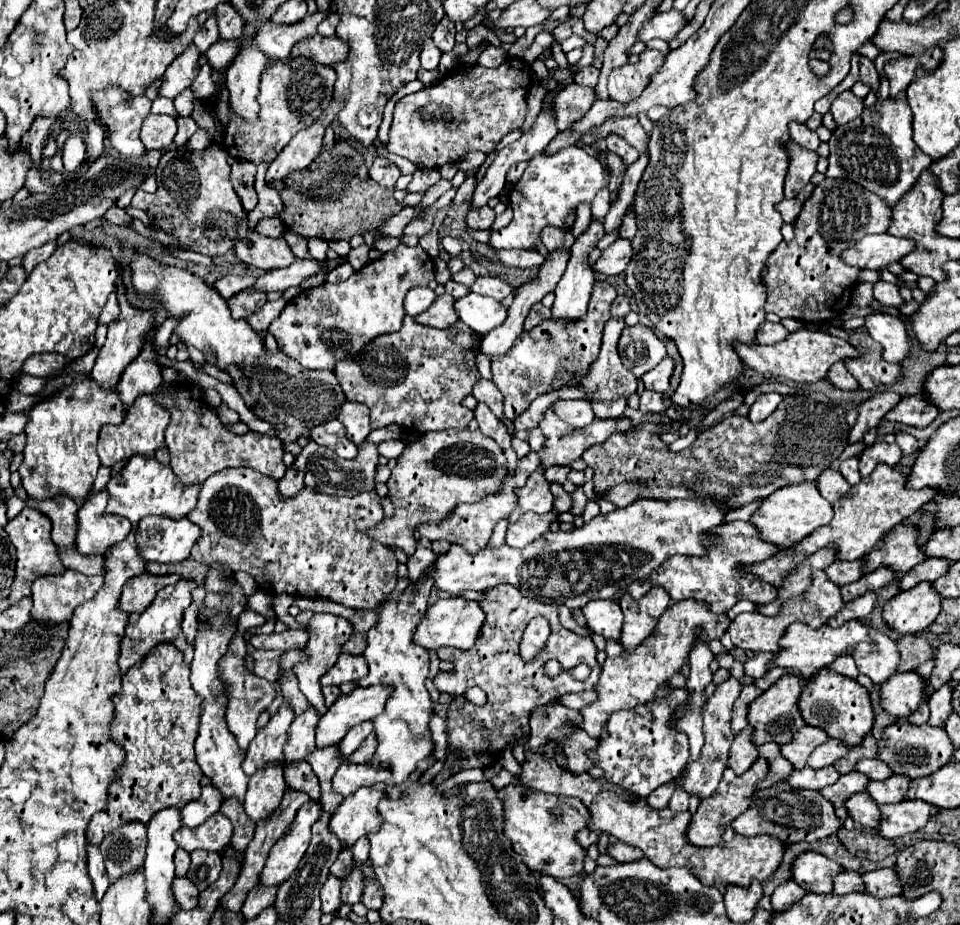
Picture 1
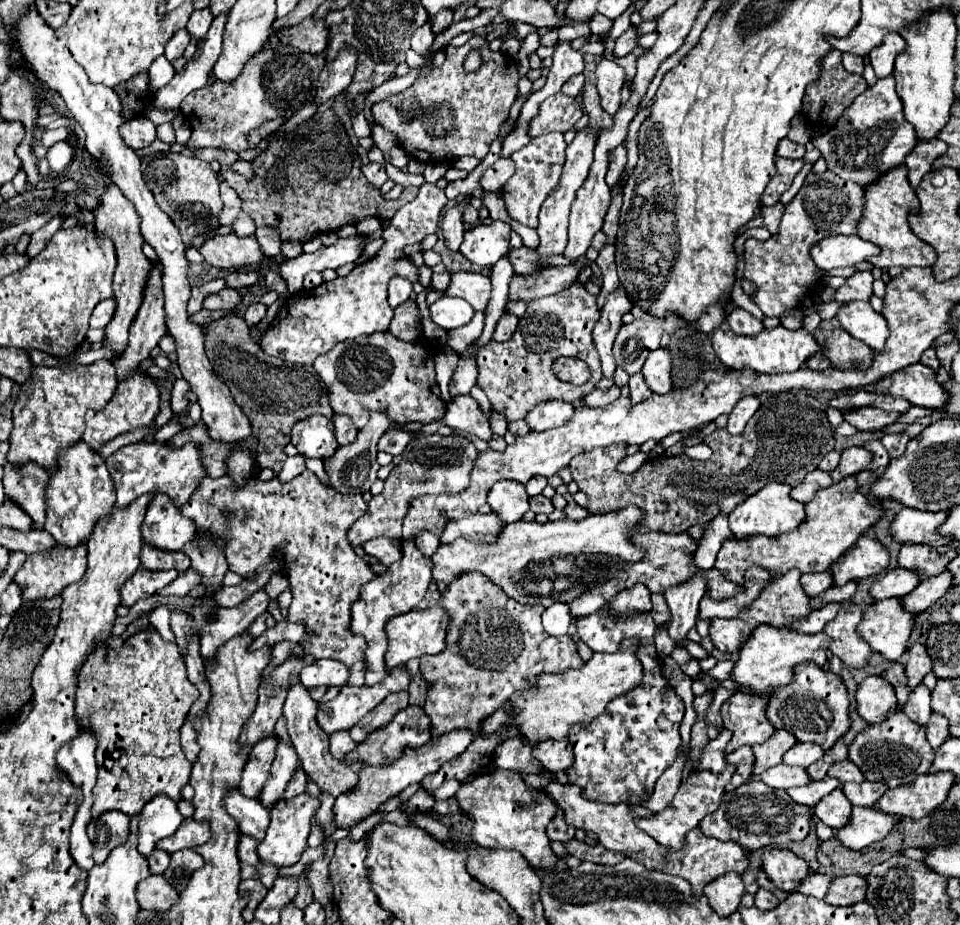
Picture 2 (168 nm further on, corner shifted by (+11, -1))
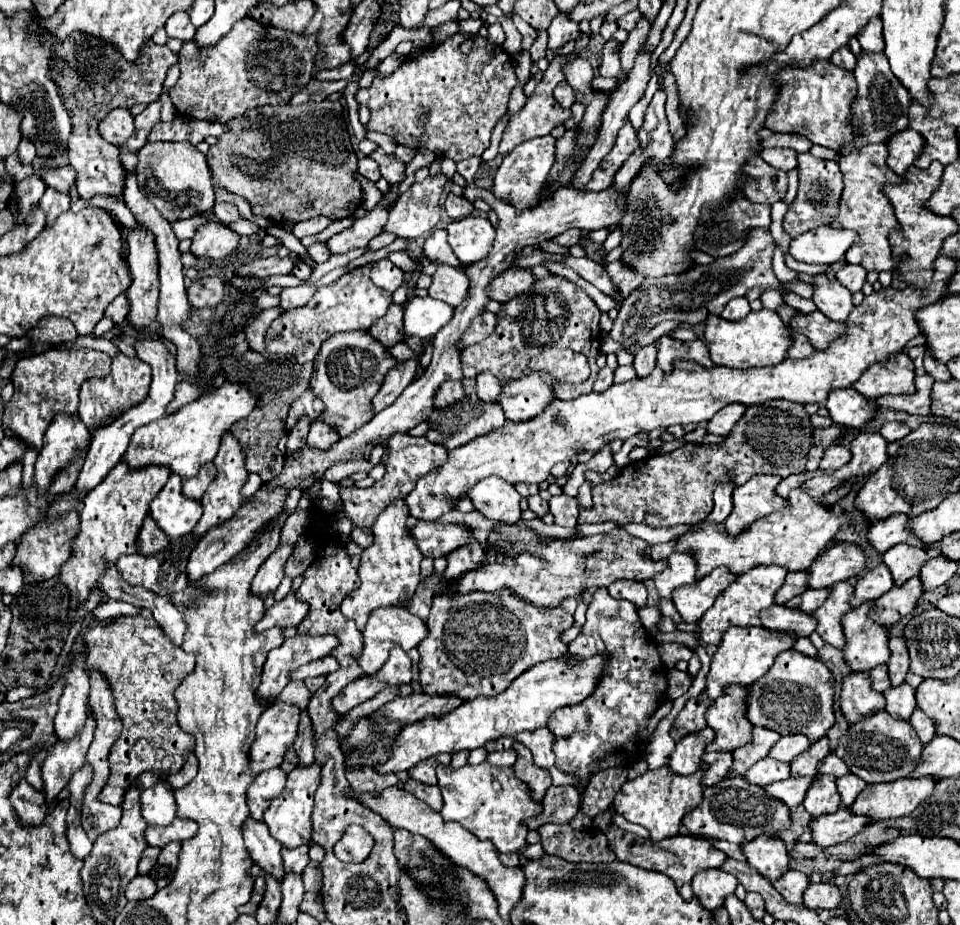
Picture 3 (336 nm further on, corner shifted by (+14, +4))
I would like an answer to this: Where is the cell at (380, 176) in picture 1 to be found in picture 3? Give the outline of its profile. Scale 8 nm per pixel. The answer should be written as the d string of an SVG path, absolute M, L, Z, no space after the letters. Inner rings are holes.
M368 156L358 162L358 172L360 172L364 178L372 180L372 182L378 182L378 180L380 180L380 168L378 168L378 164L376 164L372 158L368 158Z

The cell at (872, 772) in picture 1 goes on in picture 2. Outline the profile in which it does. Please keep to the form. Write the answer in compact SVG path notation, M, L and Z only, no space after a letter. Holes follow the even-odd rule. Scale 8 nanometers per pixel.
M849 759L833 763L833 767L829 767L829 777L839 779L841 783L845 783L845 781L861 783L861 781L865 781L865 777L863 777L863 775L861 775L861 771L857 769L857 765L853 765Z

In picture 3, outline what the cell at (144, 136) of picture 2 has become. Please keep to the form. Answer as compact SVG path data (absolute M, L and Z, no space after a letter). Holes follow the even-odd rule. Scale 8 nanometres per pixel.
M126 108L112 110L102 122L100 122L100 134L112 142L112 144L124 144L134 134L134 116Z

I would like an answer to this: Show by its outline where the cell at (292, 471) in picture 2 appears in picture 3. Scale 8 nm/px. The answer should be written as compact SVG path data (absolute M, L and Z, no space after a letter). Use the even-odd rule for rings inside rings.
M300 418L296 428L288 434L288 452L286 452L286 458L292 458L298 450L302 450L306 446L308 428L310 428L310 420L308 418Z

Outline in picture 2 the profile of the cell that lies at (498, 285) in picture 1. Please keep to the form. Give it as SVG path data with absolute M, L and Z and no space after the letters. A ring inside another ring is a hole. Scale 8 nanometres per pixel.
M453 273L451 283L445 289L447 297L465 299L475 311L485 311L491 293L491 279L483 273Z

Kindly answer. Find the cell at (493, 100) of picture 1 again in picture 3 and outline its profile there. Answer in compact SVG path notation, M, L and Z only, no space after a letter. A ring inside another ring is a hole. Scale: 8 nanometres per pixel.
M458 32L444 44L426 50L420 58L406 60L388 78L376 76L370 88L356 92L356 100L370 108L368 130L388 134L402 146L426 148L436 156L446 154L460 162L470 156L482 156L490 146L492 130L506 114L506 104L516 84L510 54L478 34ZM468 36L476 44L470 56L464 56L460 44Z

